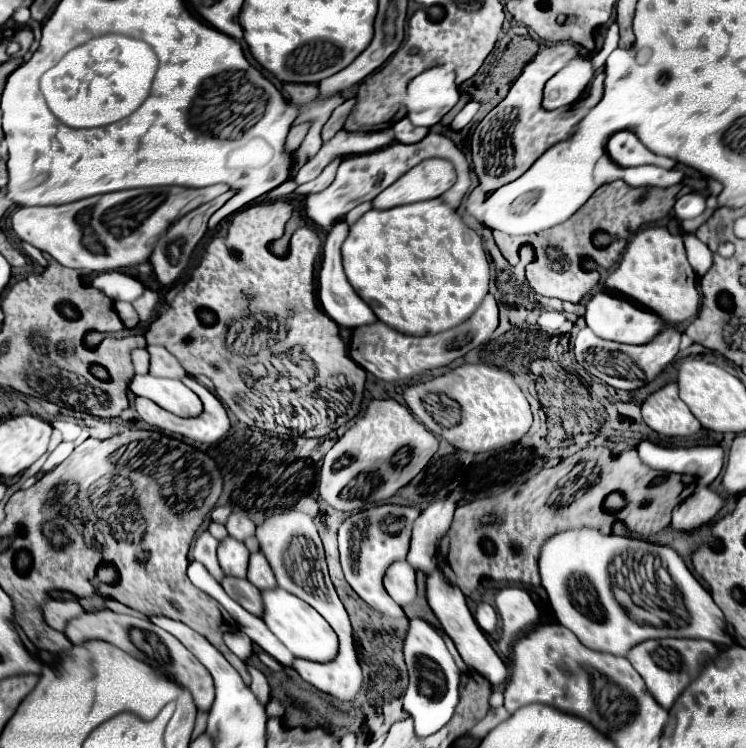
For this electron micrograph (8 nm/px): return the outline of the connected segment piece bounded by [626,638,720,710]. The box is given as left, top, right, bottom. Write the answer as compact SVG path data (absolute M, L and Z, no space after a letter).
M660 638L660 640L644 640L638 646L630 648L626 654L628 662L634 666L634 670L644 678L648 692L654 696L654 700L664 706L666 710L674 704L678 694L698 676L700 668L718 656L718 646L708 640L686 640L686 638Z

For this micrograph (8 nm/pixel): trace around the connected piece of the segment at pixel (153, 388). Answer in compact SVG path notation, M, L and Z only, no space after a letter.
M144 374L144 376L132 378L130 390L136 396L150 398L160 408L164 408L176 416L198 416L202 412L200 398L188 386L184 386L180 380L156 378L156 376Z

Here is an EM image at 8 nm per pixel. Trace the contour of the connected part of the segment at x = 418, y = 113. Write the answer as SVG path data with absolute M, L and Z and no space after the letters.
M450 64L432 66L414 76L404 94L404 106L408 120L414 126L434 126L448 114L460 98L460 90L454 82L454 68Z

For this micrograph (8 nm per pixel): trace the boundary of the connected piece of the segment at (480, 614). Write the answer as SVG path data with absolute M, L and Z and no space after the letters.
M478 602L478 604L476 604L474 618L476 618L478 626L480 626L484 632L494 632L494 630L496 630L498 616L496 616L496 610L494 610L490 604L486 604L486 602Z

